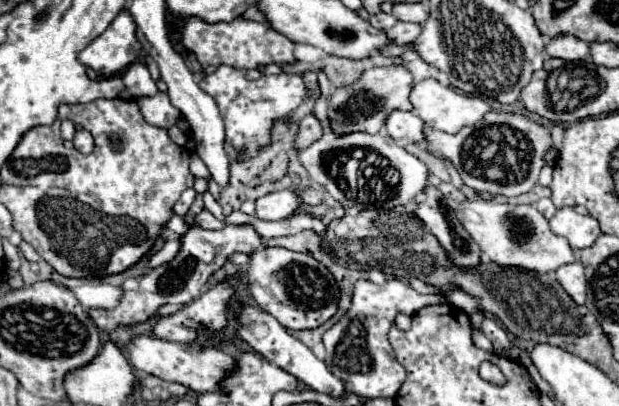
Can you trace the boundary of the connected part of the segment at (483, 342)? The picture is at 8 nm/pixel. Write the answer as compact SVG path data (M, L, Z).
M474 329L474 331L472 331L472 341L474 341L474 345L476 345L476 347L480 347L480 349L484 349L484 351L492 351L492 353L494 353L490 339L488 339L480 329Z

